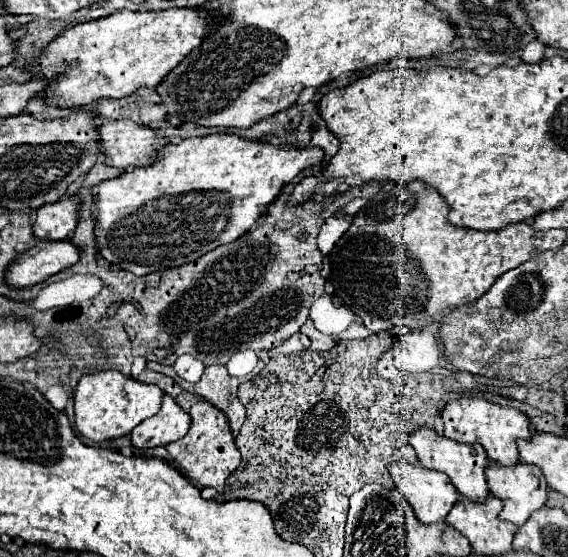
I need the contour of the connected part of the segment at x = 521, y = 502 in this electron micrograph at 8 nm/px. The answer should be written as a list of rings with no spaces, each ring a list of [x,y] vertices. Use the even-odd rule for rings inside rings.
[[[518,462],[516,466],[510,466],[510,468],[492,464],[486,468],[486,480],[488,480],[490,492],[504,502],[504,510],[502,510],[500,518],[510,520],[516,526],[522,526],[530,518],[532,512],[540,510],[546,504],[548,486],[546,486],[546,480],[542,478],[542,472],[538,470],[538,466],[530,466],[524,462]]]

